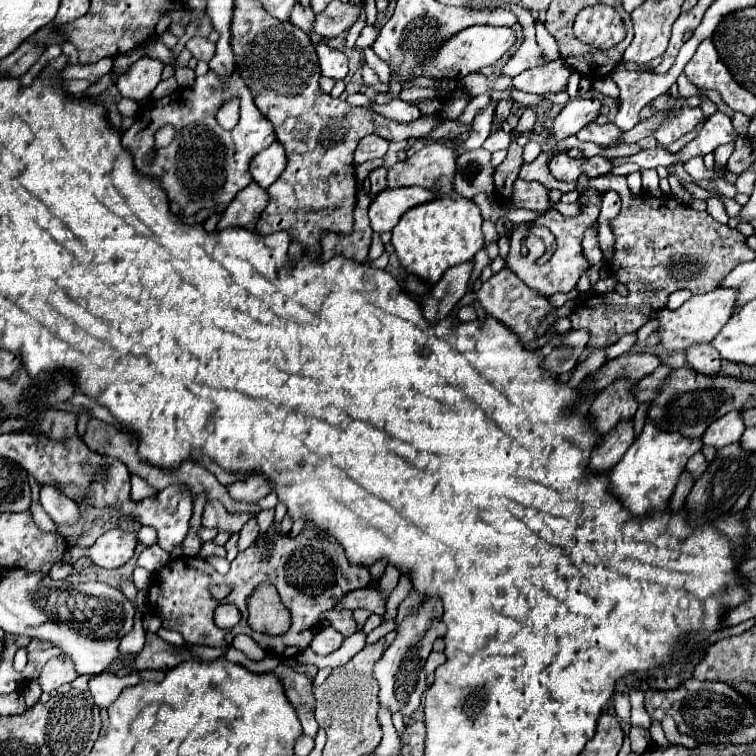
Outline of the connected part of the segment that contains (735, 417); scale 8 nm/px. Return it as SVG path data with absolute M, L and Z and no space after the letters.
M730 411L726 415L722 415L722 419L716 419L706 433L702 435L704 445L712 445L716 449L730 445L734 441L738 441L744 433L744 419L742 419L742 411Z

